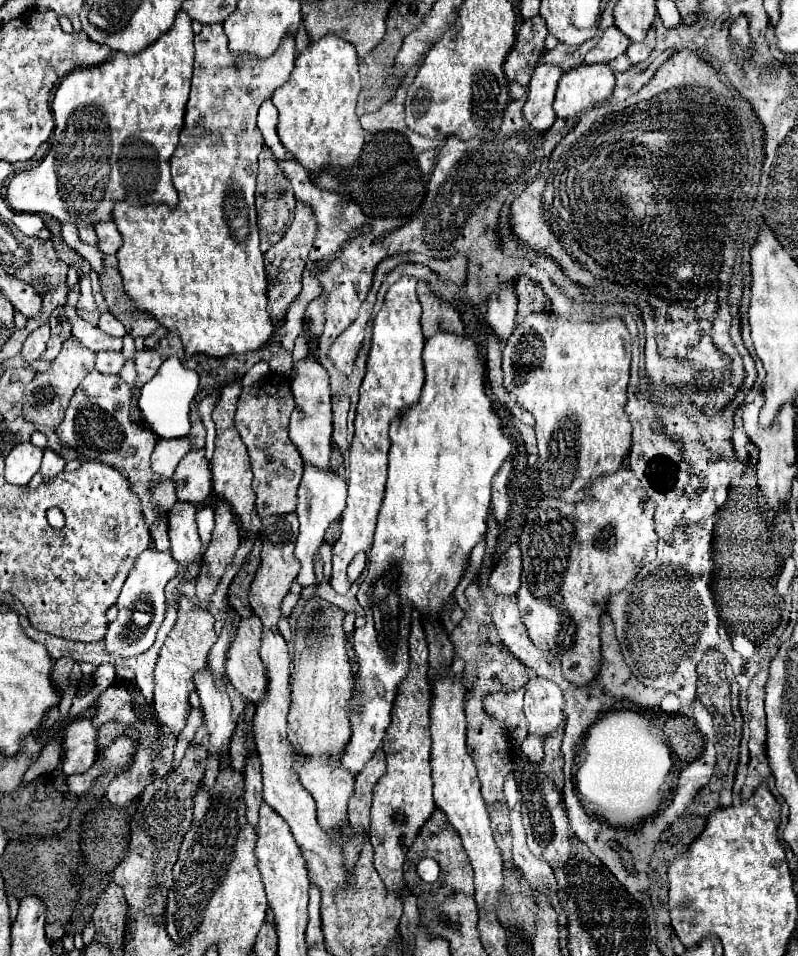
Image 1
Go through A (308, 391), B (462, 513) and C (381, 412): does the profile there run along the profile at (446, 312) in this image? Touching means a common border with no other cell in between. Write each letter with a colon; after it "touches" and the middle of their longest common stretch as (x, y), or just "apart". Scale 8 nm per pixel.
A: apart
B: touches (446, 332)
C: touches (421, 311)

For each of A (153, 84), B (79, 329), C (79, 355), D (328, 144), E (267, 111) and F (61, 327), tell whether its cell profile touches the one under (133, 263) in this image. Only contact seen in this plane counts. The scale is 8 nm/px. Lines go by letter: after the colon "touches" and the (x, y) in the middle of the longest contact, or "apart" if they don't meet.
A: touches (174, 151)
B: apart
C: apart
D: touches (288, 77)
E: touches (257, 121)
F: apart

